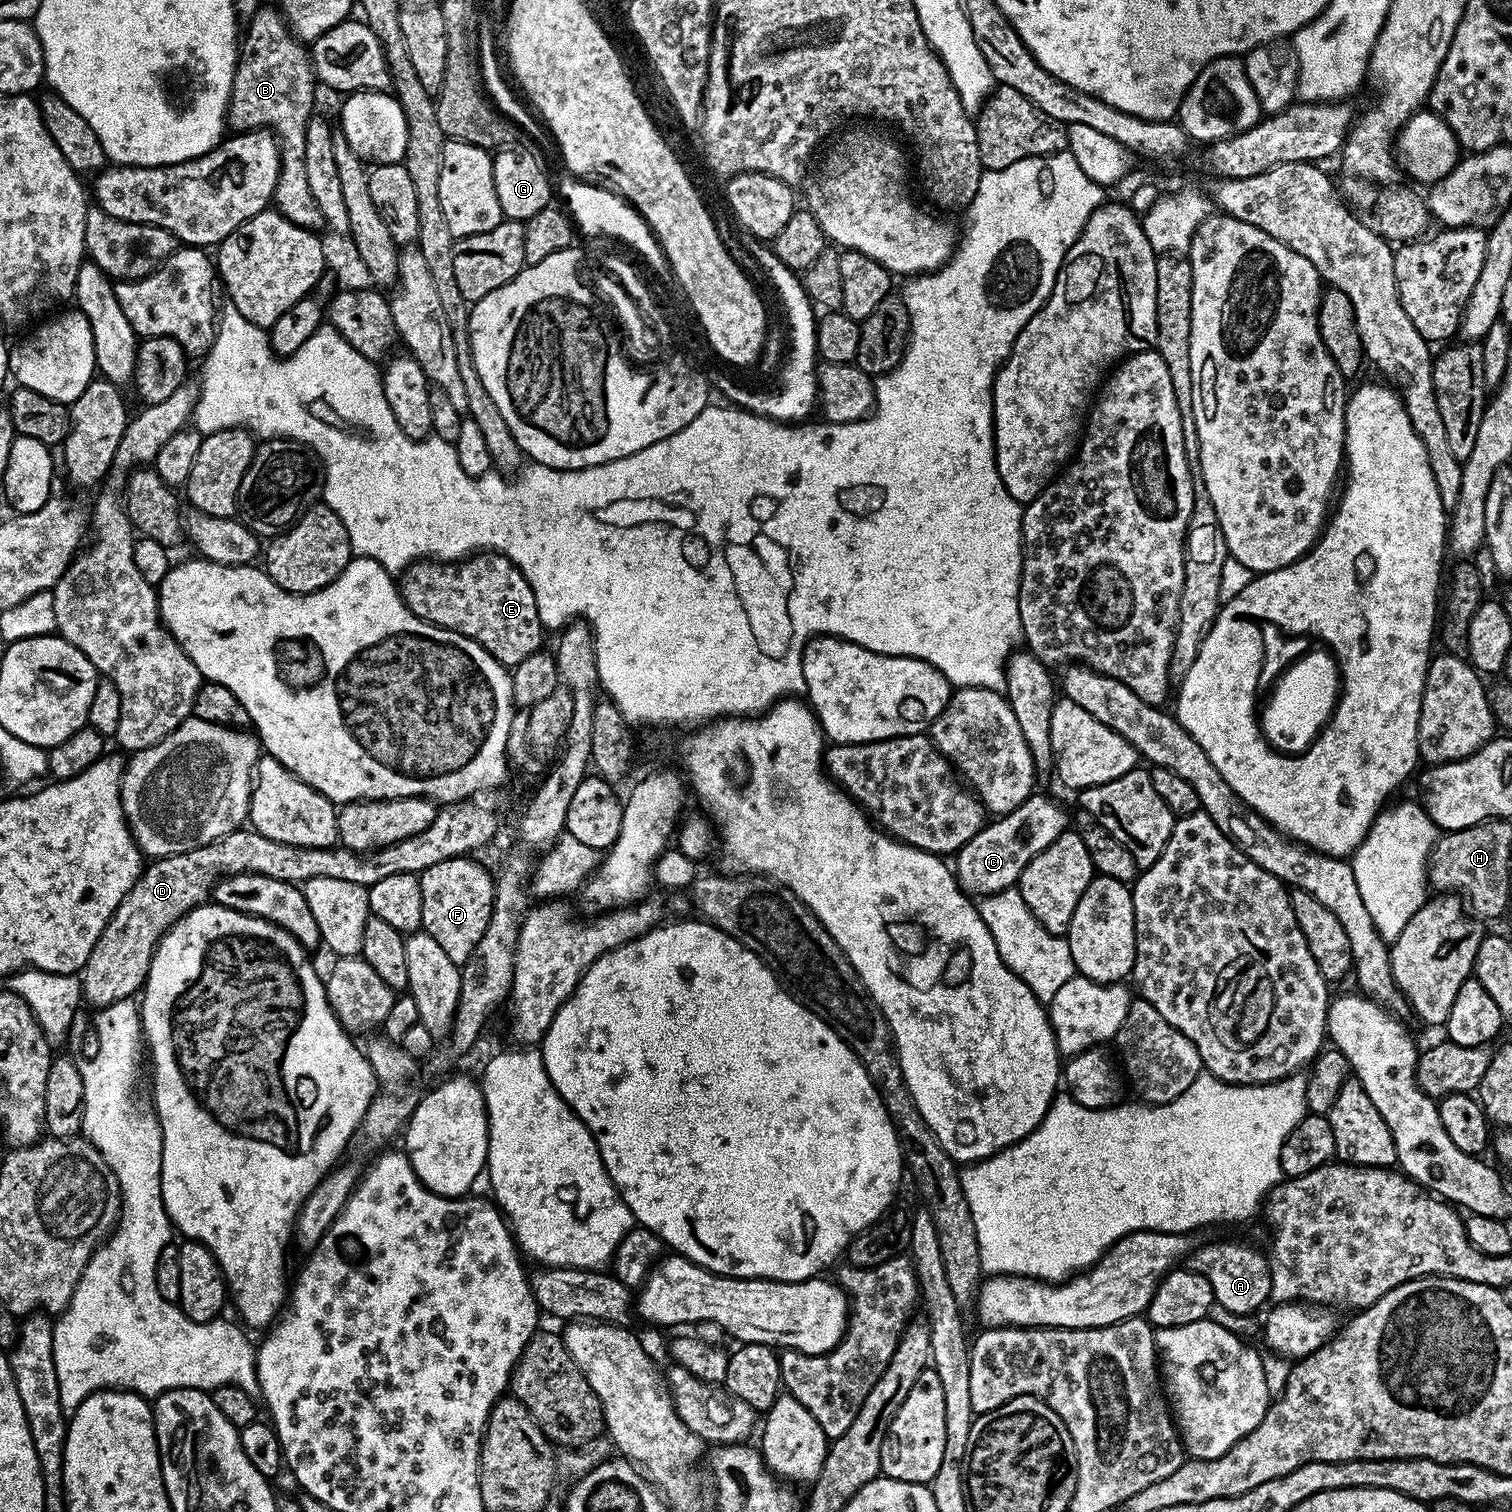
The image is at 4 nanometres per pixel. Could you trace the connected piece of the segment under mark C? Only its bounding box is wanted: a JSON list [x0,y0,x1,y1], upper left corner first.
[954,794,1070,898]

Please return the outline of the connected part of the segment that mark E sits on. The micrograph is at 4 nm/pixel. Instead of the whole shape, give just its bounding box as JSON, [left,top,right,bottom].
[398,554,546,670]

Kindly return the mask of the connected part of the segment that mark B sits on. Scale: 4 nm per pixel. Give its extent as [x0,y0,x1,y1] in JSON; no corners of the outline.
[226,10,322,230]

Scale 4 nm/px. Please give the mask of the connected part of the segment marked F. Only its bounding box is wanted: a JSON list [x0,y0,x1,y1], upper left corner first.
[419,856,494,966]

